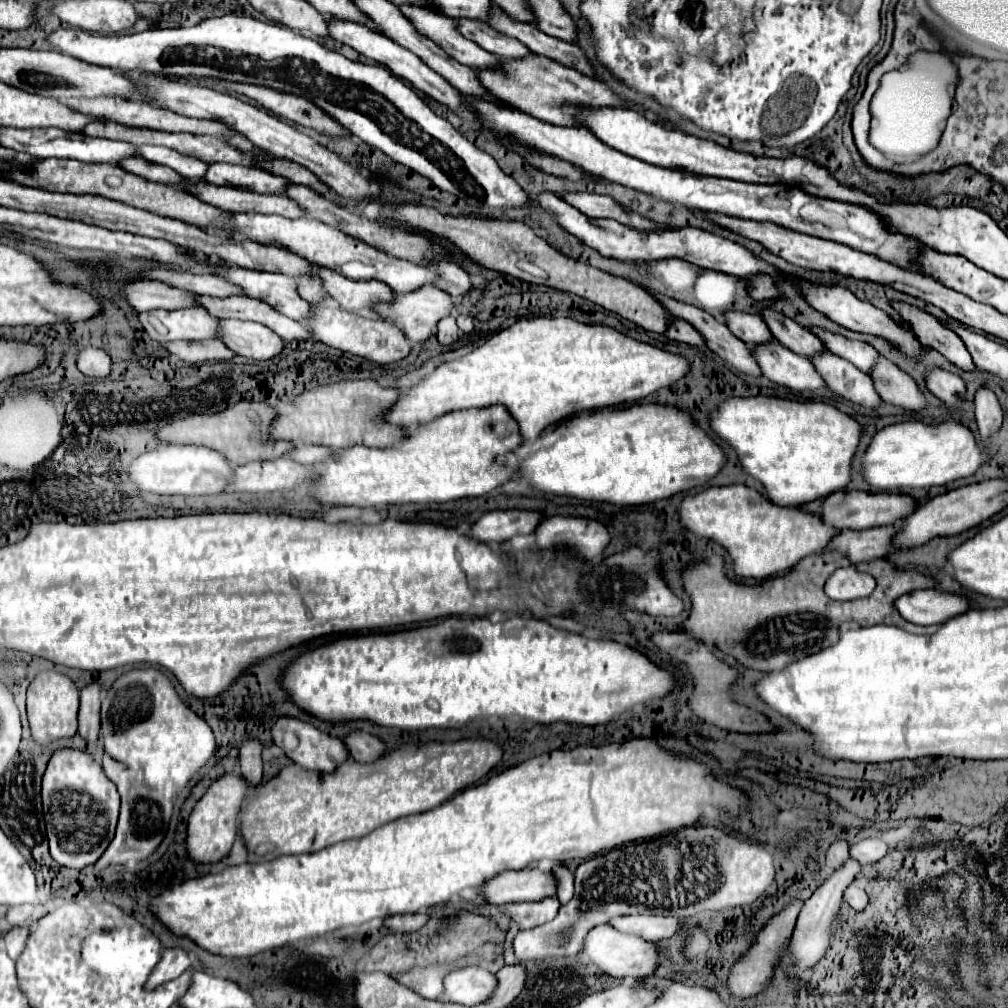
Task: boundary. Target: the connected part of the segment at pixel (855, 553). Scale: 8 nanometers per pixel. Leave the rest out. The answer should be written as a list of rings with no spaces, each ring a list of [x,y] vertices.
[[[895,525],[871,527],[871,529],[863,529],[863,531],[843,529],[841,535],[837,535],[831,541],[831,545],[827,547],[827,551],[839,549],[853,563],[871,561],[871,559],[887,557],[887,555],[899,551],[897,547],[891,547],[893,535],[895,535]]]

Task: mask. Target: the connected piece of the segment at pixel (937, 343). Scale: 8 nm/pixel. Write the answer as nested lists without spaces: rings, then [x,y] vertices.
[[[891,301],[889,305],[901,315],[901,319],[911,327],[911,331],[919,335],[919,343],[937,349],[959,369],[965,369],[965,371],[975,369],[973,359],[969,351],[965,349],[963,341],[951,329],[945,329],[931,313],[901,301]]]

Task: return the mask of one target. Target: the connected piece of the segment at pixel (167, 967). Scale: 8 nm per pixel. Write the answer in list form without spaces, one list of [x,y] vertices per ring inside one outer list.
[[[165,949],[163,959],[157,963],[155,971],[147,979],[147,991],[153,991],[155,987],[177,979],[185,969],[189,969],[189,957],[183,949]]]

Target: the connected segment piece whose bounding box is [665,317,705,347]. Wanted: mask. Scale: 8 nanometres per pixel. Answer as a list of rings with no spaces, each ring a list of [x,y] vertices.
[[[673,317],[671,327],[667,327],[665,335],[667,335],[669,339],[683,341],[683,343],[689,343],[689,345],[695,345],[695,347],[705,345],[705,343],[703,343],[703,337],[701,337],[701,335],[695,331],[695,327],[691,327],[687,321],[677,319],[677,317]]]

